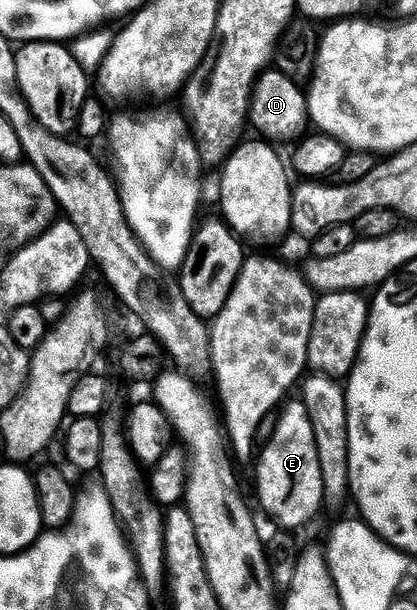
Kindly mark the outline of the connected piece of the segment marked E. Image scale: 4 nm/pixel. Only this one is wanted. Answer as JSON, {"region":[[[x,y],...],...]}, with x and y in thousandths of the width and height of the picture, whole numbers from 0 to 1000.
{"region":[[[724,656],[693,659],[667,674],[664,702],[628,733],[631,746],[624,743],[616,751],[621,823],[631,828],[633,839],[662,856],[662,864],[691,872],[715,872],[712,869],[741,861],[763,846],[765,834],[777,834],[779,825],[770,759],[763,754],[760,725],[741,675]]]}

